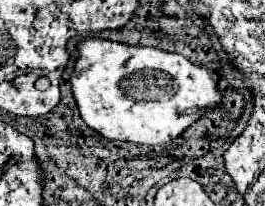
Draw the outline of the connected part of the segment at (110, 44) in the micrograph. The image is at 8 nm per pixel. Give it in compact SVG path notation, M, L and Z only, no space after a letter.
M86 37L78 43L78 59L74 71L78 75L72 75L70 83L76 105L80 109L80 117L88 127L106 139L132 141L140 145L168 145L174 137L182 135L184 129L204 113L206 107L220 103L216 81L206 69L192 65L178 53L168 53L156 47L138 47L102 37Z

